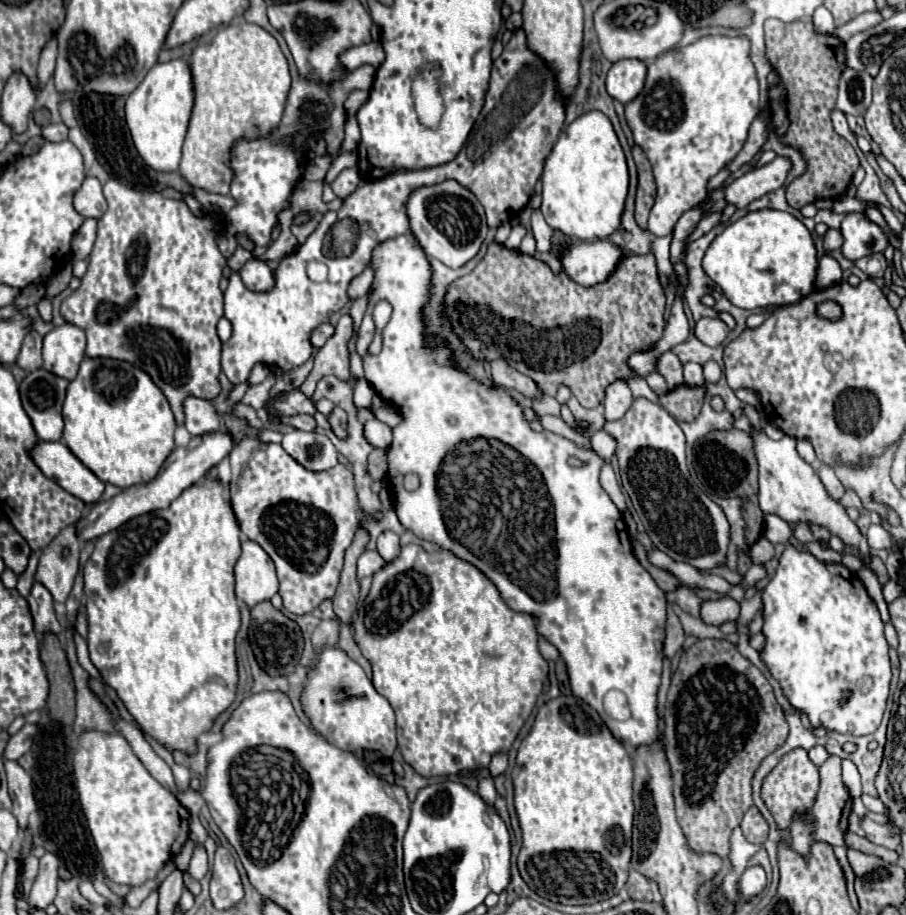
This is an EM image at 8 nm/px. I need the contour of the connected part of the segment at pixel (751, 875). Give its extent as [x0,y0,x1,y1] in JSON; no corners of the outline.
[740,866,766,896]

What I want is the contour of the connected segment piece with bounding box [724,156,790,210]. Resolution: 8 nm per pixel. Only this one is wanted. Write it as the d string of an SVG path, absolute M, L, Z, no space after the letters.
M778 156L770 164L736 178L730 186L726 186L724 198L728 204L734 204L736 210L742 210L756 198L780 188L786 180L788 170L790 170L790 162Z

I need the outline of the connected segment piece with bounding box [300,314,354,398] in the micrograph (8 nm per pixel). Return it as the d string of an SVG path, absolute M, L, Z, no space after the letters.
M344 314L336 324L334 336L318 350L314 368L312 368L308 380L300 388L308 398L314 394L314 388L316 388L318 380L326 374L334 374L342 380L348 380L348 376L350 376L348 342L350 342L352 334L354 334L354 320L352 320L350 314Z

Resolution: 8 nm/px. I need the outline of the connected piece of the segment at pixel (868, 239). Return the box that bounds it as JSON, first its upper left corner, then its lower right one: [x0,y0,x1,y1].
[840,212,888,260]

